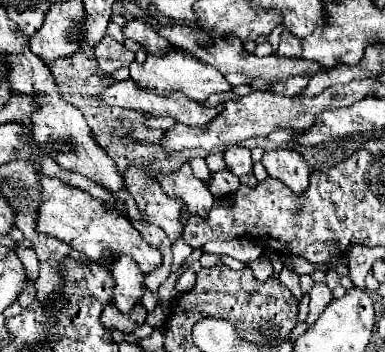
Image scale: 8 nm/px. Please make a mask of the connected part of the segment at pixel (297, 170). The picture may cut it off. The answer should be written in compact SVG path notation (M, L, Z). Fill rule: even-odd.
M272 150L262 156L262 164L272 178L282 180L292 192L304 192L310 176L306 158L294 150Z

